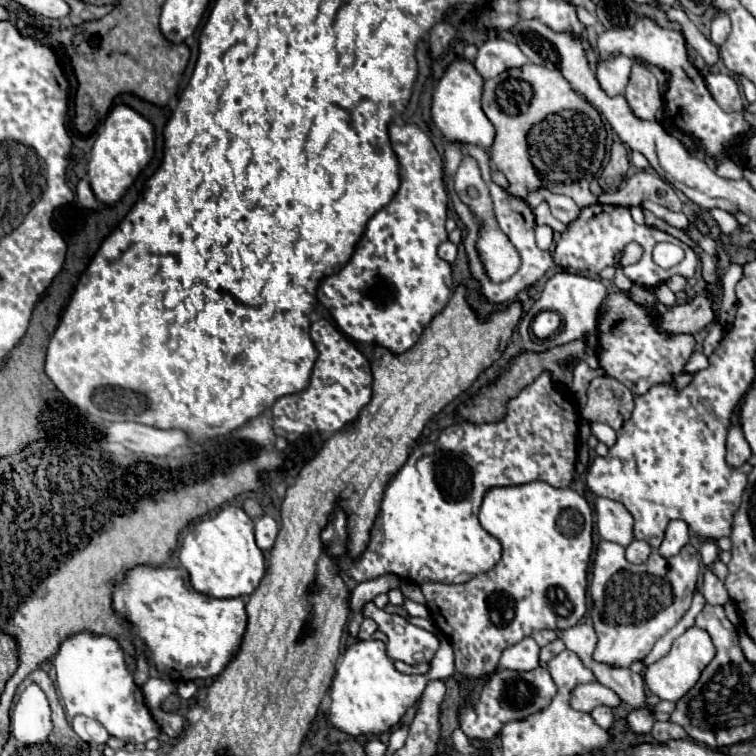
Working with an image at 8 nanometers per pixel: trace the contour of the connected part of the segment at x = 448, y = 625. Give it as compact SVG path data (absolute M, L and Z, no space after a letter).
M542 481L516 487L496 487L484 497L478 513L480 525L492 533L502 545L502 559L494 569L472 577L460 585L422 583L426 607L434 625L452 643L456 655L456 671L464 677L490 675L498 667L502 651L538 629L562 631L574 627L586 615L588 563L592 555L592 509L586 499L572 489L556 489Z

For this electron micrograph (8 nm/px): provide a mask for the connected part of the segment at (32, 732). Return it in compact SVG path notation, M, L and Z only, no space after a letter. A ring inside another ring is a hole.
M34 685L26 687L26 691L20 695L16 707L12 709L10 715L10 727L12 727L12 735L22 743L22 745L38 745L44 743L48 733L50 733L50 707L44 707L42 711L42 703L46 703L46 697L34 695ZM28 701L36 701L36 705L40 709L36 711L28 711Z

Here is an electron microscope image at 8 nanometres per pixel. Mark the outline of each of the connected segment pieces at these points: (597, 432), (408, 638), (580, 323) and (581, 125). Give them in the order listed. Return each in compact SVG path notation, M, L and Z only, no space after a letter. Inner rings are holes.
M592 423L592 433L600 443L604 443L608 447L614 445L614 441L616 441L616 431L610 429L610 425L606 425L606 423Z
M372 601L364 605L364 615L378 623L378 629L388 637L386 653L392 661L400 659L408 665L418 663L418 653L424 653L422 661L430 661L430 655L438 651L438 639L434 633L412 625L400 615L390 615L384 609L378 609Z
M560 271L556 273L552 279L548 279L548 283L544 285L544 291L540 295L540 299L530 307L530 311L524 315L524 319L520 319L520 333L522 333L522 349L528 351L546 351L550 347L574 341L584 337L586 333L596 333L596 317L598 317L598 307L602 305L606 297L606 287L602 281L598 279L590 279L578 273L568 273L568 271ZM538 311L556 311L558 315L562 315L562 327L558 333L554 333L548 339L534 339L530 337L530 323L532 319L538 315Z
M528 63L484 81L482 111L496 129L490 159L508 177L510 195L524 199L528 191L546 187L572 197L580 209L598 203L588 185L602 167L606 131L600 113L572 91L560 71Z

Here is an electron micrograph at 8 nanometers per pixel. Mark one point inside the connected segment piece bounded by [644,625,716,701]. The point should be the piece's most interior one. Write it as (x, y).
(669, 678)

